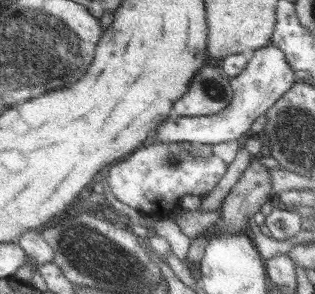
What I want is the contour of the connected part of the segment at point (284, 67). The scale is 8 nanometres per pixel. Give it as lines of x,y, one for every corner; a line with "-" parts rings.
274,43
250,53
250,60
246,68
232,77
232,88
235,88
235,98
228,106
212,116
177,116
168,117
168,120
156,127
150,143
184,143
215,145
228,143
242,137
251,129
252,122
258,116
264,115
275,106
280,98
296,84
294,69
288,64
287,54

